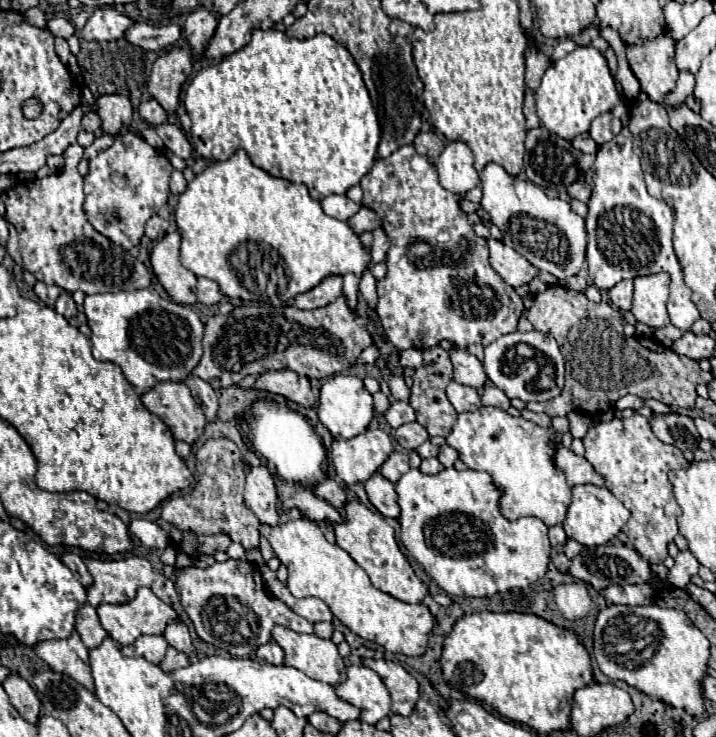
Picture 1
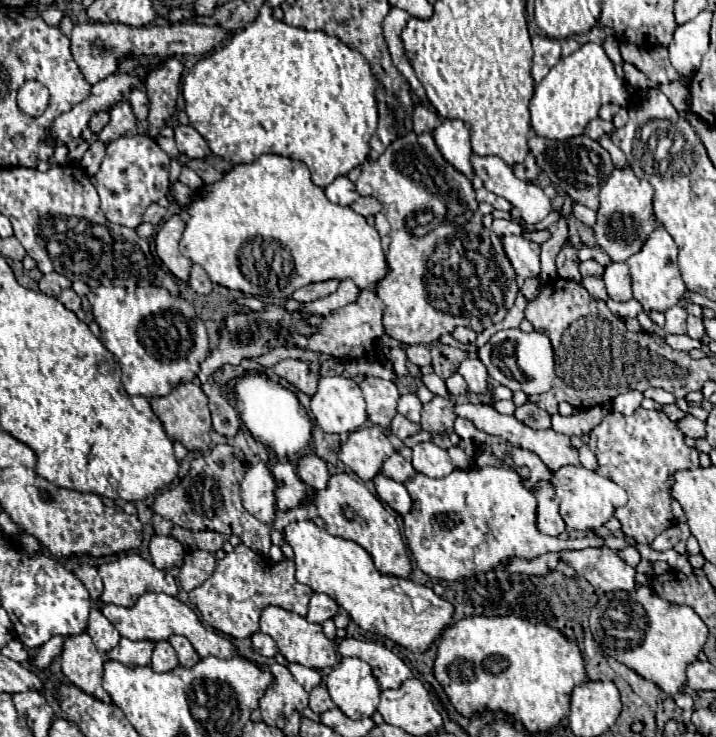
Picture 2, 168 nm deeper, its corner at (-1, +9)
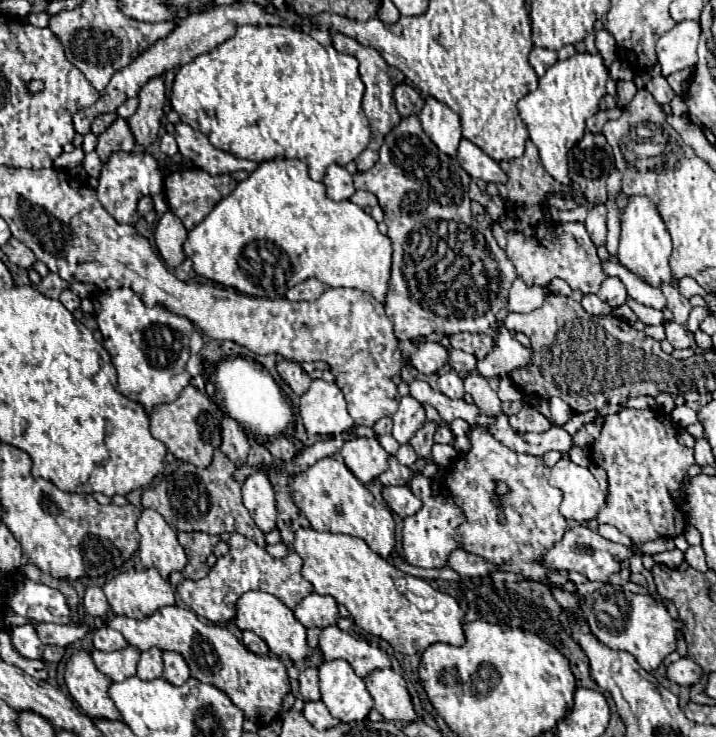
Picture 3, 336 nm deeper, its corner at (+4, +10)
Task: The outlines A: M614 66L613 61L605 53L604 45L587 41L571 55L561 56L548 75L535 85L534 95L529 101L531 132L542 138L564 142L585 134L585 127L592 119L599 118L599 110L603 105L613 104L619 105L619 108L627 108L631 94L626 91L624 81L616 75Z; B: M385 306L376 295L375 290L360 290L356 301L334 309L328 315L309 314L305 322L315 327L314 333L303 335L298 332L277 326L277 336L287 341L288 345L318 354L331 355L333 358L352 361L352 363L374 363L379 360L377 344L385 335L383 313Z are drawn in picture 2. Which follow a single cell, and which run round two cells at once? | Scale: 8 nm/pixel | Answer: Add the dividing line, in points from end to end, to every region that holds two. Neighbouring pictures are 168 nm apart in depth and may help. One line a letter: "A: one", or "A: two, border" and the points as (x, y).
A: one
B: one

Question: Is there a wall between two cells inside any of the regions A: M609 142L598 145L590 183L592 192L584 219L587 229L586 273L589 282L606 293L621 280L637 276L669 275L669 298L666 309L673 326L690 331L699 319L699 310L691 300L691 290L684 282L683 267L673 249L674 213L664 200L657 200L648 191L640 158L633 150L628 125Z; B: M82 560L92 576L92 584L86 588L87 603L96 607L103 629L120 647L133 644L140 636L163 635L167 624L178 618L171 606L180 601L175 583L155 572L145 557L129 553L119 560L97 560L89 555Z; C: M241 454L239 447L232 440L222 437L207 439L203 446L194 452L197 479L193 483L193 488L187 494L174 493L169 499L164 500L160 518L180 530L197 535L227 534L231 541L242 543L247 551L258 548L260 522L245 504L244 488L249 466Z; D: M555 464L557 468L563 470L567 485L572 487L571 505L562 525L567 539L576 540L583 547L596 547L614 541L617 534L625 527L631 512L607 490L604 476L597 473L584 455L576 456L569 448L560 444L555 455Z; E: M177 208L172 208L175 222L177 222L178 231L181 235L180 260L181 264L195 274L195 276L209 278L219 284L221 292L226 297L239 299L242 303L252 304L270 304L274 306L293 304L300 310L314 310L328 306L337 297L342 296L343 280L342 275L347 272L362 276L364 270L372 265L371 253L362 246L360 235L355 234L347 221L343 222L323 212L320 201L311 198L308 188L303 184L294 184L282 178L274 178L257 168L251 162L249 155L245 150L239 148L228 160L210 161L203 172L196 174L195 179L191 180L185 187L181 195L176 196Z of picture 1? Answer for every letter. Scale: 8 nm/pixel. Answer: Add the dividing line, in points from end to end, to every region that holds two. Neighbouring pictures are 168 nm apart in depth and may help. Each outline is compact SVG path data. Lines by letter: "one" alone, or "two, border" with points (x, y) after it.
A: one
B: two, border (170, 605), (148, 587), (141, 586), (128, 601), (101, 602), (96, 607)
C: one
D: two, border (572, 487), (584, 483), (604, 487)
E: two, border (341, 275), (338, 273), (326, 275), (318, 283), (299, 293), (293, 299), (293, 303)

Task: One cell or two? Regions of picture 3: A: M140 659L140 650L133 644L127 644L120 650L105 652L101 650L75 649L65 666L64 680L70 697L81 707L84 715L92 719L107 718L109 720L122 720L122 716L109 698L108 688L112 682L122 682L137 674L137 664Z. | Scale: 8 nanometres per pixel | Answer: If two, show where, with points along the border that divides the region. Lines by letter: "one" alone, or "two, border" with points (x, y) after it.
A: two, border (90, 651), (94, 665), (112, 681)

